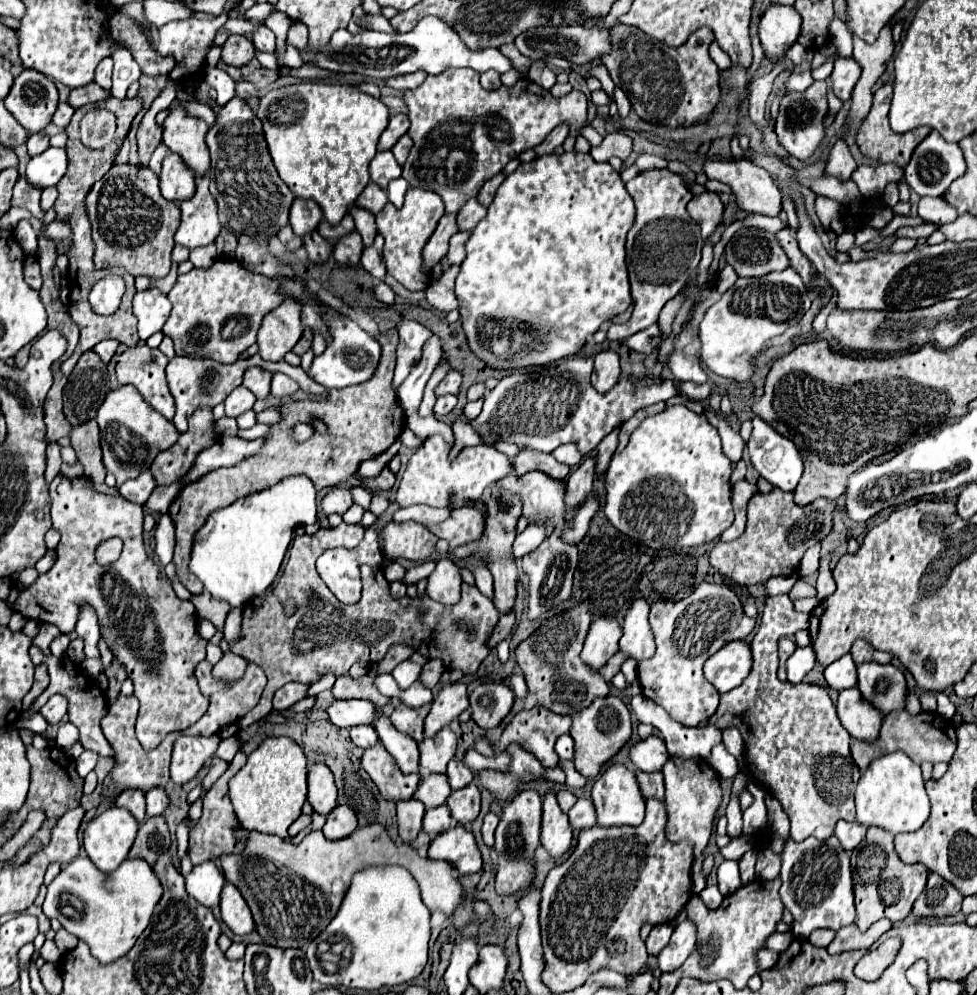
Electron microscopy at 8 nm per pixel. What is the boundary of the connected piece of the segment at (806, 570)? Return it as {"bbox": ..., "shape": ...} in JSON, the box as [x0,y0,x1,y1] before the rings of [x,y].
{"bbox":[800,545,820,577],"shape":[[[820,545],[816,547],[810,547],[804,557],[802,557],[802,563],[800,563],[800,577],[810,577],[818,571],[818,561],[820,561]]]}

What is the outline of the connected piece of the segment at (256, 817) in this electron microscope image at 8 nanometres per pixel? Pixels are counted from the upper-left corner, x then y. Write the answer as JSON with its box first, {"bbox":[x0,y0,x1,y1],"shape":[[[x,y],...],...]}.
{"bbox":[228,737,306,837],"shape":[[[268,737],[260,743],[260,747],[256,751],[252,751],[248,755],[246,765],[230,779],[230,791],[228,797],[234,805],[234,813],[238,823],[252,831],[262,831],[262,833],[272,833],[278,837],[286,837],[288,835],[288,827],[300,817],[302,813],[302,805],[306,801],[306,755],[300,749],[298,743],[294,743],[288,737]]]}

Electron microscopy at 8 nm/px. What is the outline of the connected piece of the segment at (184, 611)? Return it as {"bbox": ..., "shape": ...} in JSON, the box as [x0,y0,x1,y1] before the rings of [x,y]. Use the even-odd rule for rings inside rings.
{"bbox":[12,475,208,749],"shape":[[[56,475],[50,483],[50,499],[52,499],[52,527],[60,531],[60,543],[56,547],[58,559],[52,569],[36,579],[30,587],[26,587],[12,609],[22,615],[28,613],[28,603],[36,603],[42,609],[42,621],[50,621],[60,627],[62,633],[70,633],[76,627],[80,615],[80,603],[88,603],[100,621],[100,633],[106,639],[106,645],[122,663],[134,683],[134,695],[140,701],[140,715],[136,723],[136,737],[146,749],[158,747],[158,743],[170,731],[184,731],[194,725],[208,709],[208,699],[200,693],[196,681],[196,665],[206,659],[208,641],[200,637],[196,623],[196,609],[190,601],[182,601],[176,597],[172,585],[160,577],[158,565],[146,555],[142,543],[142,521],[144,513],[138,503],[130,503],[120,495],[110,495],[94,489],[94,483],[88,477],[68,479]],[[108,537],[120,537],[124,541],[122,555],[112,565],[98,565],[94,559],[94,547]]]}

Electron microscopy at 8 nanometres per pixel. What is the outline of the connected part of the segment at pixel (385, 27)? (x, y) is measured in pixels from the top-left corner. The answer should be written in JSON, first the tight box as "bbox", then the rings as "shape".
{"bbox":[360,15,400,35],"shape":[[[366,15],[360,23],[366,25],[368,29],[372,29],[372,31],[382,31],[382,33],[390,33],[390,35],[400,35],[400,33],[390,25],[390,21],[386,21],[386,17],[380,17],[380,15]]]}

